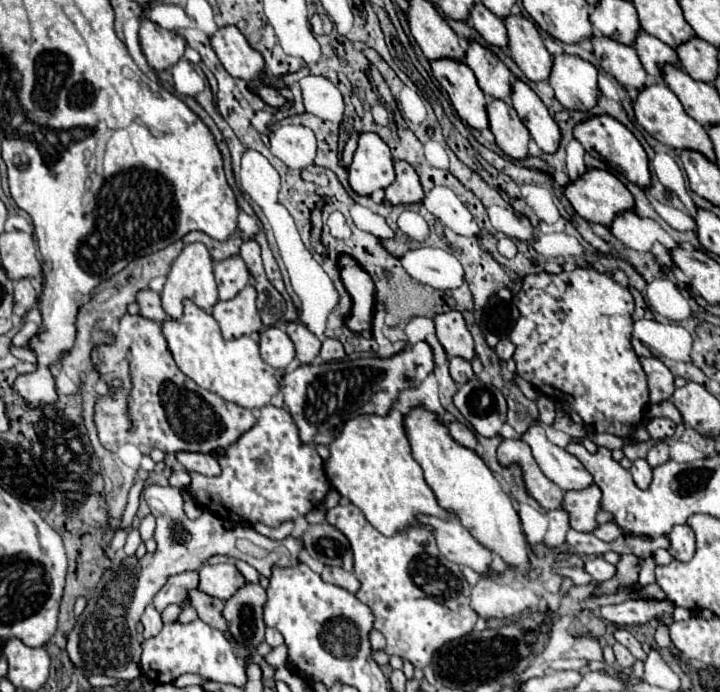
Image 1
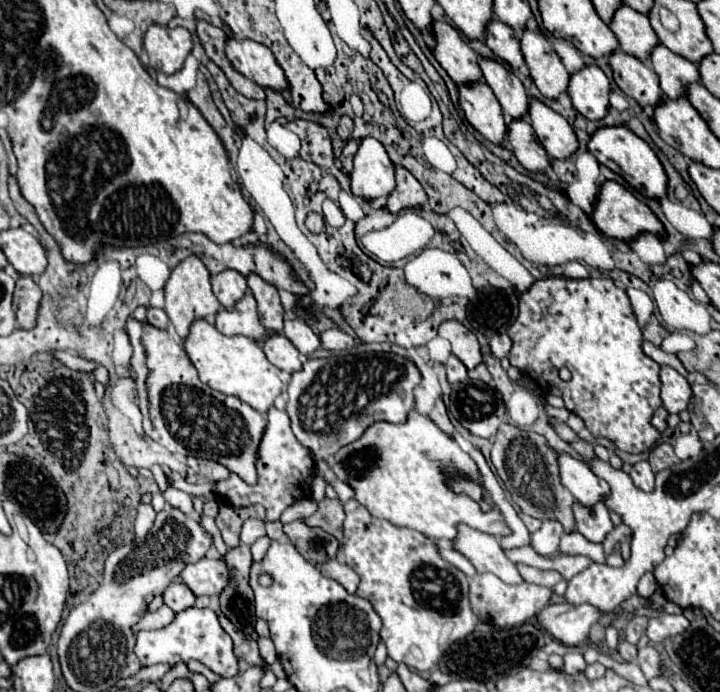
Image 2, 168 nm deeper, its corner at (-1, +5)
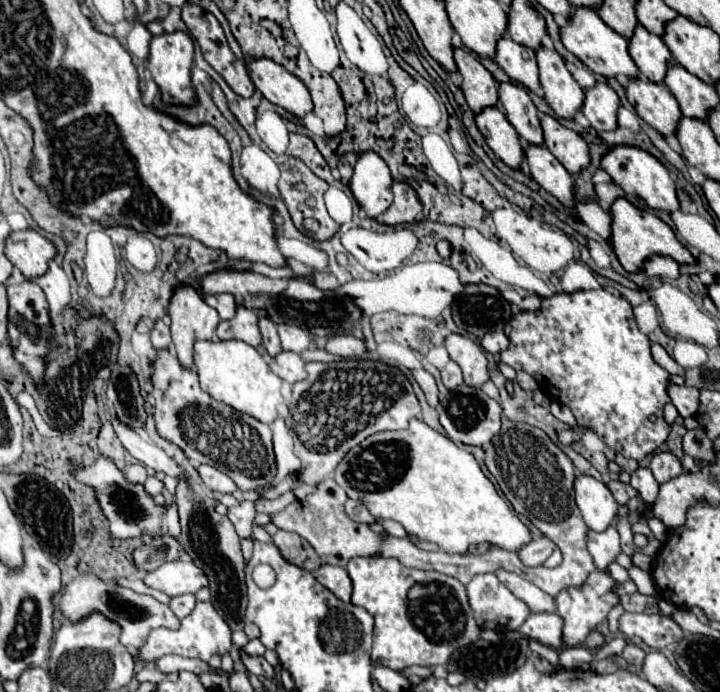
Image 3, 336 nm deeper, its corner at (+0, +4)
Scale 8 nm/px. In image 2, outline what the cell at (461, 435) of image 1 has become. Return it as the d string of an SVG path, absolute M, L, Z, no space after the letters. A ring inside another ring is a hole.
M441 398L435 402L435 406L433 406L429 418L431 418L445 434L453 436L453 426L451 426L451 422L449 422L449 416L447 416L447 410L445 410L445 404L443 404Z

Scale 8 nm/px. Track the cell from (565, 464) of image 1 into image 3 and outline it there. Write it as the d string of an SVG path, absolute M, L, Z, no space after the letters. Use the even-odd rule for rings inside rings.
M576 475L574 491L576 505L592 531L604 531L608 525L616 523L618 503L602 481L590 475Z

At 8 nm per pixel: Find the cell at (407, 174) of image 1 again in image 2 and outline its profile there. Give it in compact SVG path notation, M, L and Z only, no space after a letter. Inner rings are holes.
M401 166L395 168L395 176L397 176L397 186L387 198L387 210L391 214L399 214L405 208L423 208L427 204L427 194L419 186L417 178Z

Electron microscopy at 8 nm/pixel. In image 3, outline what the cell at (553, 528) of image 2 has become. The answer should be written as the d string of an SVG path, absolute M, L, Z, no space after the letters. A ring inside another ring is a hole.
M542 535L542 537L538 537L538 539L532 539L528 545L524 545L524 547L518 551L518 555L520 555L522 563L526 563L528 567L538 567L538 565L542 565L542 563L550 557L550 553L552 553L554 549L556 549L554 541L548 539L546 535Z

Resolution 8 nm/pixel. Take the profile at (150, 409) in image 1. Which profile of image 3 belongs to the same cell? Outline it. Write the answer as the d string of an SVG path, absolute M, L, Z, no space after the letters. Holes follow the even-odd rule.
M168 349L158 351L160 361L164 361L168 373L172 373L168 391L164 399L176 405L176 431L158 431L160 437L168 439L180 447L192 463L206 463L222 473L226 473L242 491L266 487L274 479L274 451L272 451L272 431L266 423L254 419L252 415L240 413L234 407L214 401L198 385L198 375L194 369L180 365L178 357Z

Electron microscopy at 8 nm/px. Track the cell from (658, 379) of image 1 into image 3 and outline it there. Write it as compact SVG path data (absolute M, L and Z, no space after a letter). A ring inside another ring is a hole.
M670 383L668 385L668 395L670 395L670 401L674 403L674 407L678 409L678 413L682 417L696 415L696 411L698 411L698 389L696 387Z

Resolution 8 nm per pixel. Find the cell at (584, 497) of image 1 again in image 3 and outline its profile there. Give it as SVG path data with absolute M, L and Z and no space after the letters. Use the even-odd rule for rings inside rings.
M610 525L606 531L588 531L588 551L600 571L606 571L608 563L616 559L620 553L620 541L618 531L614 525Z

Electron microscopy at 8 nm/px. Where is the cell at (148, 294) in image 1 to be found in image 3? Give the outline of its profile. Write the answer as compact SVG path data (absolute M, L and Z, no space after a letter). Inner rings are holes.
M162 319L156 321L156 325L150 331L150 337L152 337L152 345L156 349L168 349L170 347L170 327Z

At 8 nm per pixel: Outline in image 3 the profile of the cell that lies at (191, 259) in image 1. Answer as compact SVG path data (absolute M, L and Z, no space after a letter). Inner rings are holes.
M180 283L174 287L174 293L172 293L170 305L168 305L168 315L170 315L170 331L172 331L172 345L174 345L176 357L180 359L180 363L184 367L194 367L192 345L196 339L214 339L216 325L220 323L220 315L218 315L218 311L214 311L214 307L210 307L204 301L202 293L188 283Z

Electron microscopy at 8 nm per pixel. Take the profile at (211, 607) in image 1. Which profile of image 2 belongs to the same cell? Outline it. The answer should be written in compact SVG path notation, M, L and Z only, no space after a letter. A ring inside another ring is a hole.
M219 616L221 618L221 626L223 630L233 638L233 644L235 644L235 656L237 658L243 658L247 664L251 666L259 666L259 668L267 668L269 664L261 658L259 654L259 648L257 648L257 642L251 640L247 634L239 632L225 616Z

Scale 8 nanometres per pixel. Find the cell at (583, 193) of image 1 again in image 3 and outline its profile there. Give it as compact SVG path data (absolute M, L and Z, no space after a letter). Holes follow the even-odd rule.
M618 197L610 207L610 215L612 215L610 243L612 243L612 249L618 257L618 261L622 263L622 267L626 271L630 271L630 273L640 271L646 257L650 257L650 255L670 255L678 263L694 263L694 257L676 239L674 231L664 221L660 221L654 213L644 213L644 211L636 209L628 199Z

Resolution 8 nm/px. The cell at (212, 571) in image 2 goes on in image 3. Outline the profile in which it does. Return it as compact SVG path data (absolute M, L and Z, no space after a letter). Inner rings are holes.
M172 561L164 563L156 571L150 571L144 575L144 583L148 587L160 589L170 597L184 595L184 593L196 593L202 587L208 587L208 577L200 567L194 565L194 561Z

